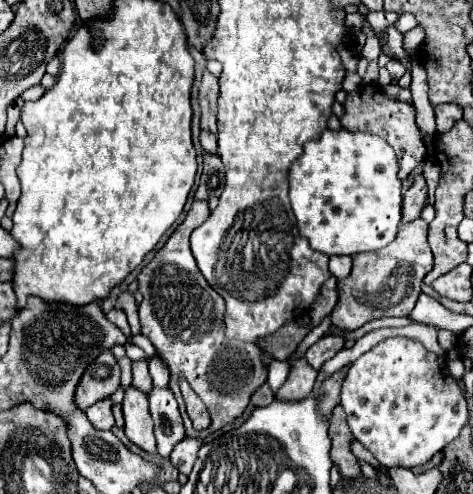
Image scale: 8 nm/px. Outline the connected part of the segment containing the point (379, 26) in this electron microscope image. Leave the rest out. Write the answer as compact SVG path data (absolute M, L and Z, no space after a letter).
M382 10L382 12L370 12L366 18L368 18L368 22L370 22L370 26L372 26L372 30L374 30L376 34L384 32L386 26L388 26L388 22L386 22L386 18L384 18L384 10Z

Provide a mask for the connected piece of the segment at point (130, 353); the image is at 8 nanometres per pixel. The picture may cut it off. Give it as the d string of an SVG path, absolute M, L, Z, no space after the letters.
M128 340L126 344L124 344L126 356L130 358L130 360L148 360L148 356L144 354L144 350L142 348L138 348L132 340Z

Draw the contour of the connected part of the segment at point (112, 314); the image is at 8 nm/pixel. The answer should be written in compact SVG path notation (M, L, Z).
M114 308L114 310L110 310L110 312L108 312L108 316L106 316L106 318L108 318L112 324L116 324L116 326L126 334L126 336L130 336L130 326L128 326L126 314L124 314L122 310L116 310L116 308Z

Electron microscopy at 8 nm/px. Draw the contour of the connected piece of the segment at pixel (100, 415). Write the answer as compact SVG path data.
M106 398L106 400L100 400L100 402L96 402L94 406L90 406L86 410L86 416L94 424L94 428L98 428L98 430L110 430L114 426L112 406L114 406L114 402L110 398Z

